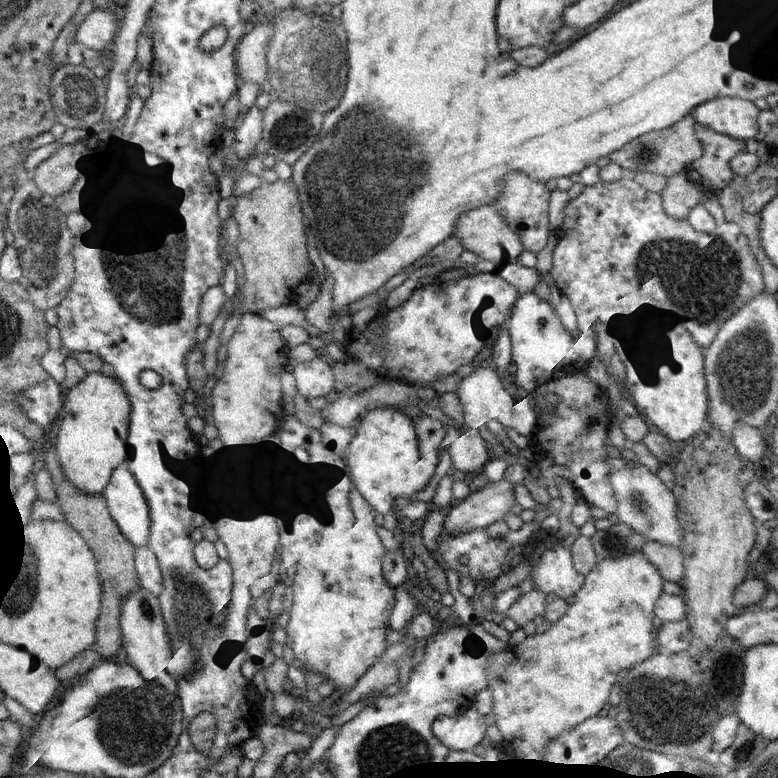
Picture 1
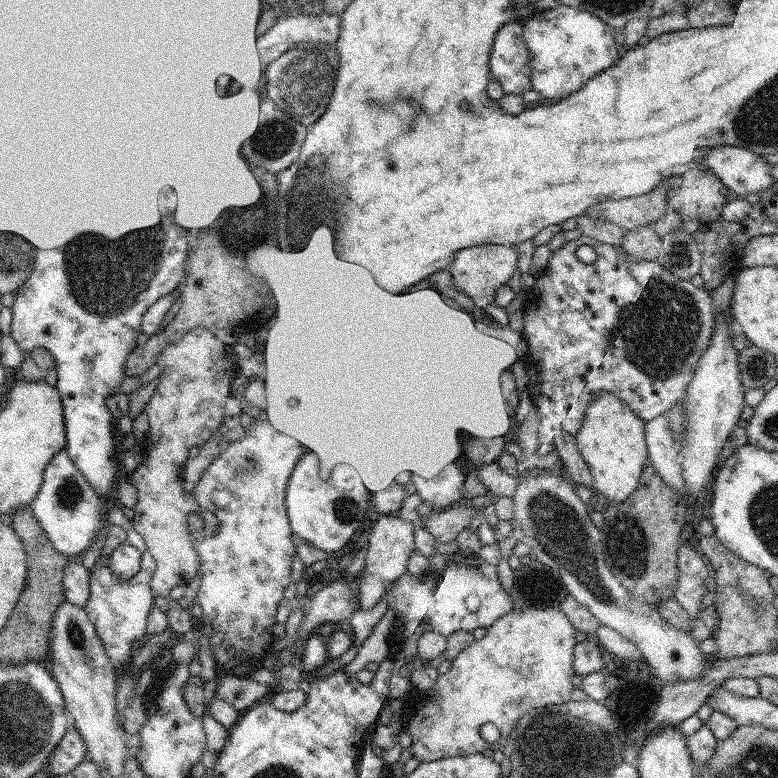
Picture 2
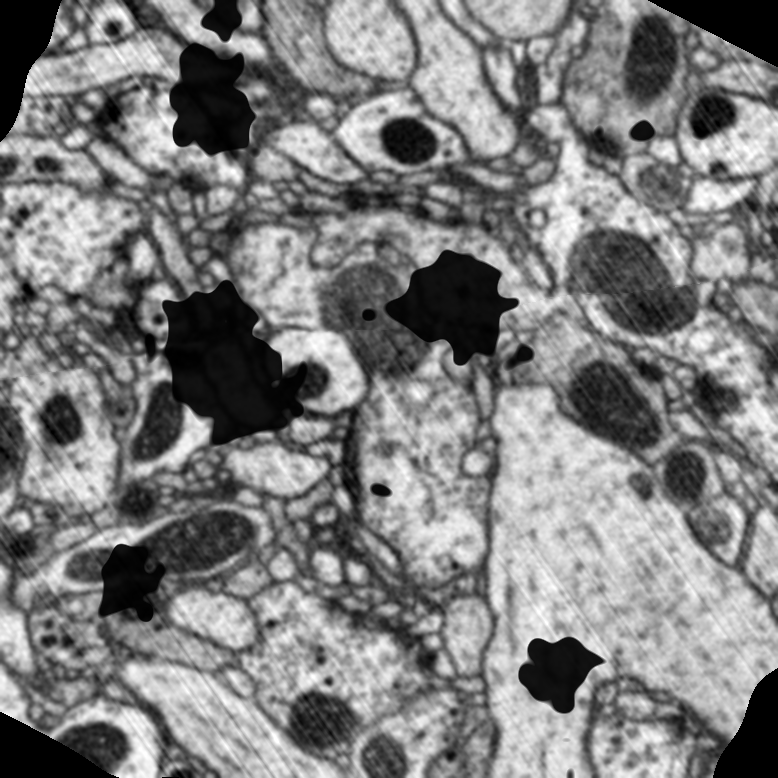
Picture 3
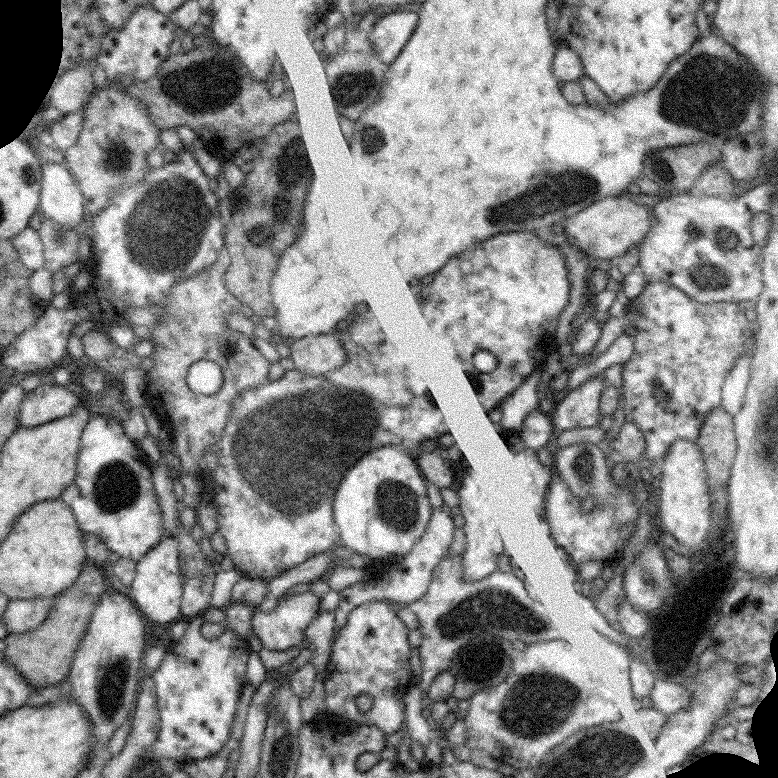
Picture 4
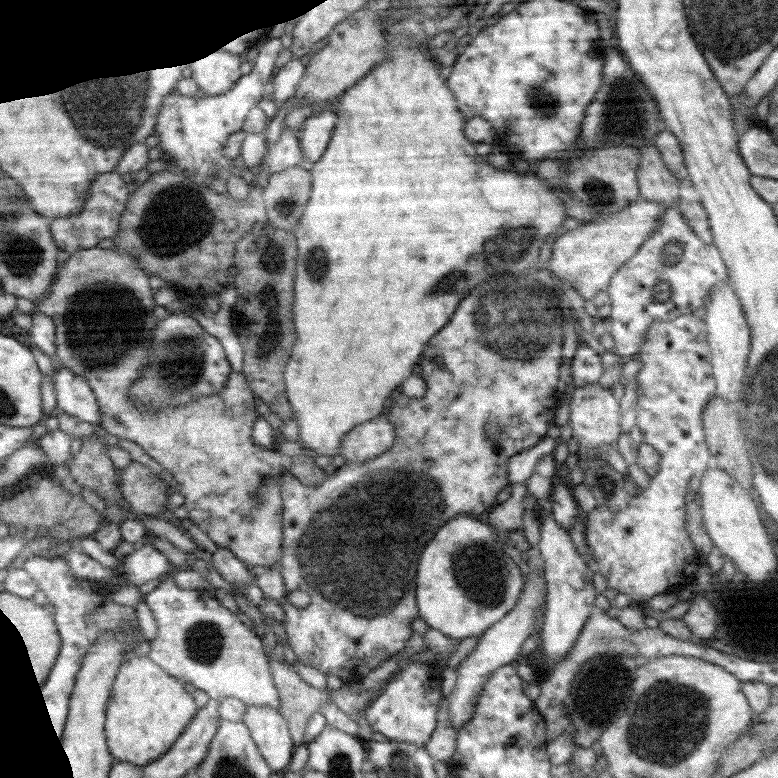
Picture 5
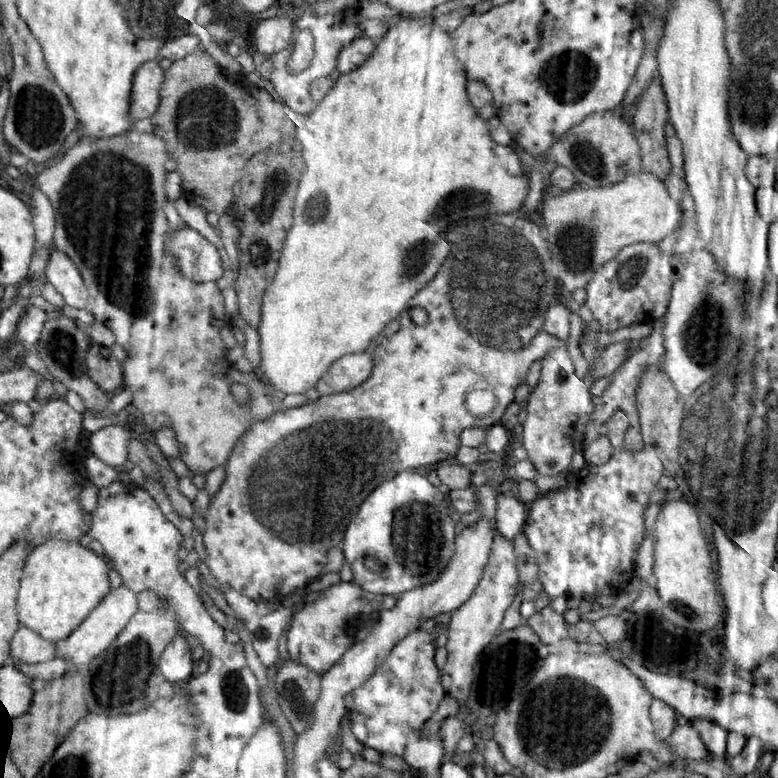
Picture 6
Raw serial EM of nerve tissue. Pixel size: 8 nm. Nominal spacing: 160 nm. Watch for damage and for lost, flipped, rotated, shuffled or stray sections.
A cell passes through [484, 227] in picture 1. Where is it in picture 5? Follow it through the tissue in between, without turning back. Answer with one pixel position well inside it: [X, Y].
[588, 258]

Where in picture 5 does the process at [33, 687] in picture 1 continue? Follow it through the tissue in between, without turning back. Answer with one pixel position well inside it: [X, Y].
[187, 753]

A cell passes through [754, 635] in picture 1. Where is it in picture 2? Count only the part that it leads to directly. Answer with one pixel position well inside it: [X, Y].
[754, 712]

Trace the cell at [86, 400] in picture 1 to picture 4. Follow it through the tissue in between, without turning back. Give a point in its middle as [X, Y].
[35, 466]

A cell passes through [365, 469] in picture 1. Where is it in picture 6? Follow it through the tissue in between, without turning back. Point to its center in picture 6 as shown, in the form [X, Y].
[403, 537]

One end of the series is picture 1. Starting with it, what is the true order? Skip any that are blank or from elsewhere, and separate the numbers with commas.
1, 2, 3, 4, 5, 6

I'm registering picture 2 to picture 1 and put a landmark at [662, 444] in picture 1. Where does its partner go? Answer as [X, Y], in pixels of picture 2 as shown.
[592, 491]

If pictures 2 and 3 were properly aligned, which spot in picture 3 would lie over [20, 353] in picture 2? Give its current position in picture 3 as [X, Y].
[563, 151]

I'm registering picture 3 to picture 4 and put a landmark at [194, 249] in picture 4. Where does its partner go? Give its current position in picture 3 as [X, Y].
[610, 306]

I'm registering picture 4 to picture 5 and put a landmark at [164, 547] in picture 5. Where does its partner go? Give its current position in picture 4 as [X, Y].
[106, 393]

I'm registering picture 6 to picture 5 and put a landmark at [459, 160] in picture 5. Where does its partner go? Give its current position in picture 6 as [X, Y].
[473, 111]

